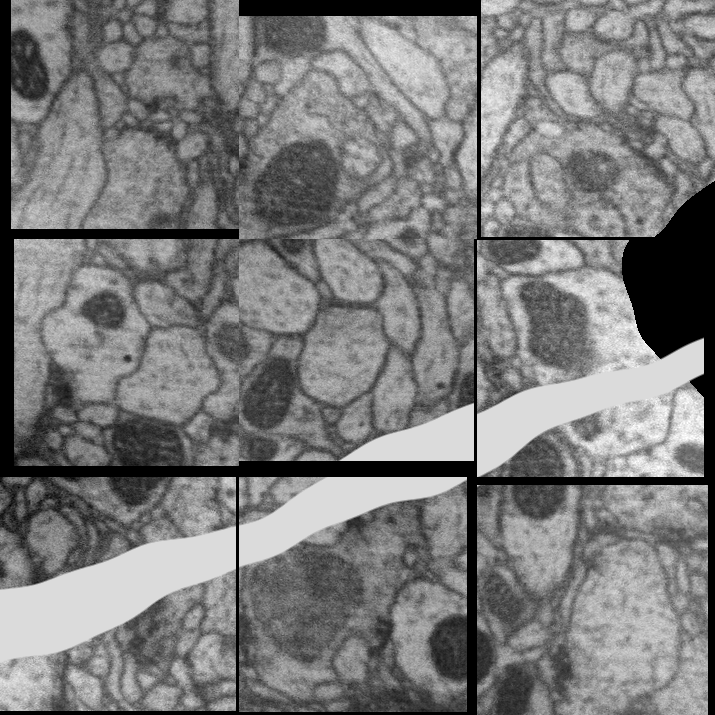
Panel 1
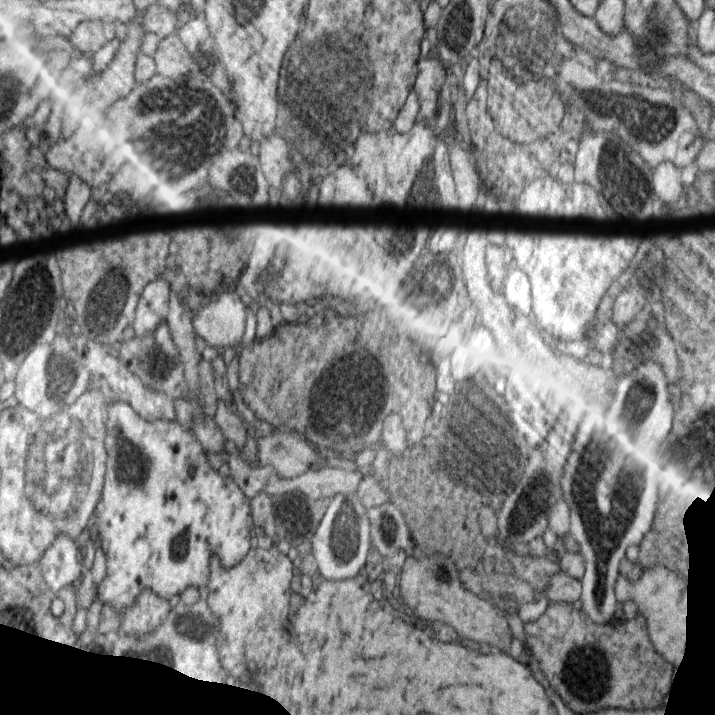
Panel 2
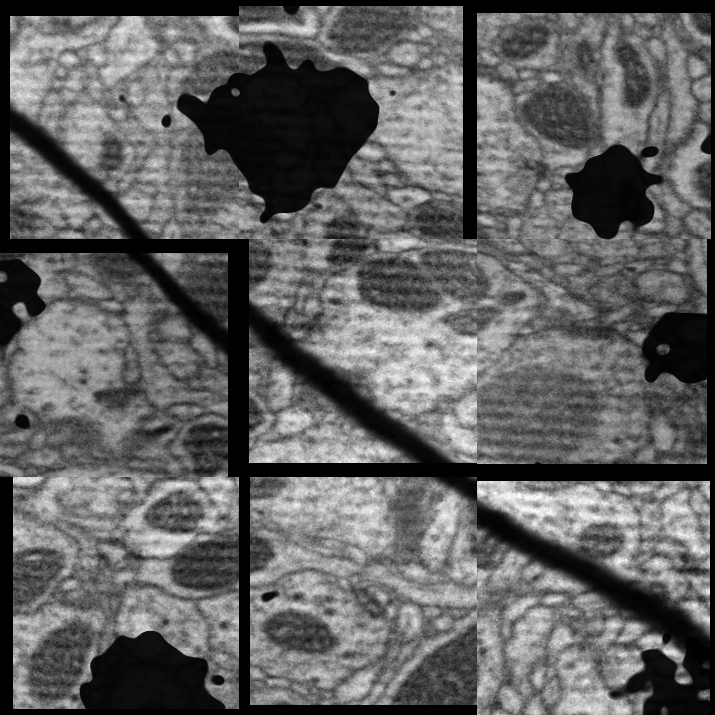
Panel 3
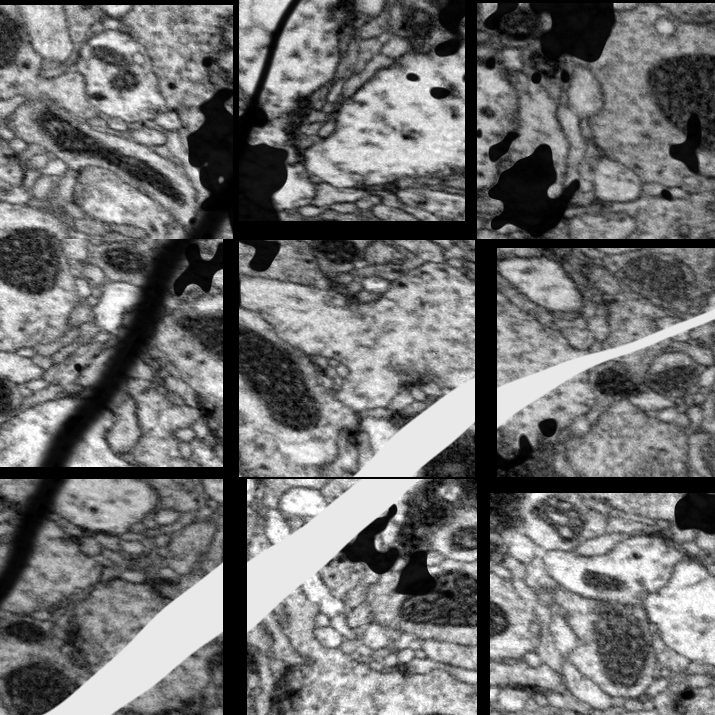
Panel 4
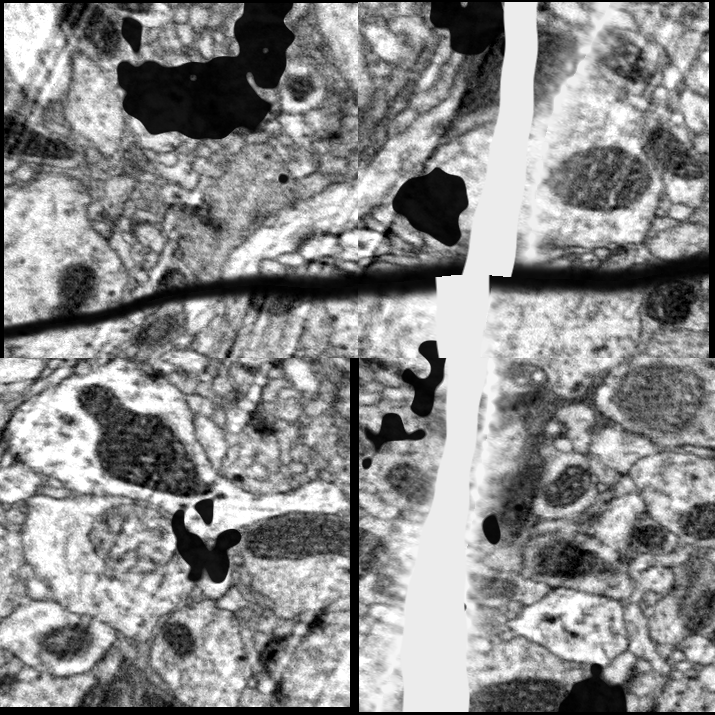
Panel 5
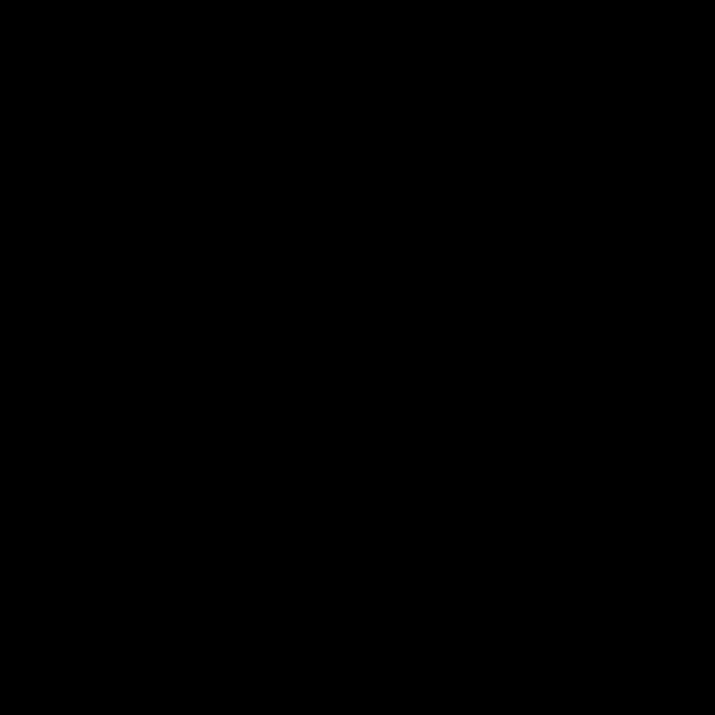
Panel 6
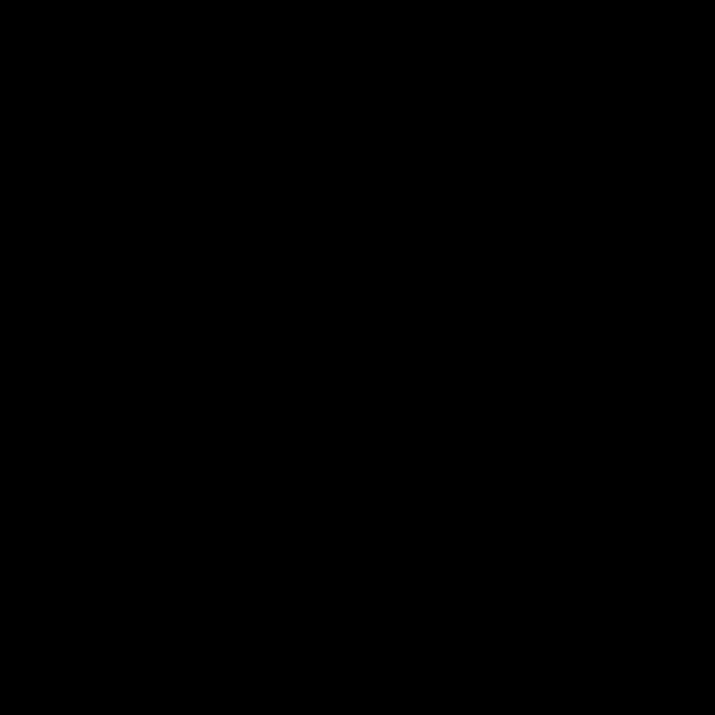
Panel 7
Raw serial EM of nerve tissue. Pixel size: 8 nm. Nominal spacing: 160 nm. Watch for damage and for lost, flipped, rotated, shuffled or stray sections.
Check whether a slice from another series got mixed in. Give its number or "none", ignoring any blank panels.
1

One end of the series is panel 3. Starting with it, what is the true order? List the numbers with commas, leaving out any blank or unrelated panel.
3, 2, 5, 4

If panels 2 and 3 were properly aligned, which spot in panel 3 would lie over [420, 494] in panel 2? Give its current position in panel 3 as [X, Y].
[174, 188]

